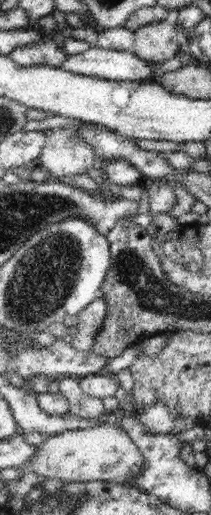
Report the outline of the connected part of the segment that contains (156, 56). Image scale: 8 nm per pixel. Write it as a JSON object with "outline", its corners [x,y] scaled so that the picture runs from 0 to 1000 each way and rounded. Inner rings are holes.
{"outline":[[[782,39],[668,50],[668,54],[635,60],[640,97],[630,103],[706,124],[763,124],[763,120],[791,120],[853,101],[867,70],[858,70],[848,62],[853,58],[834,49],[796,47]]]}

